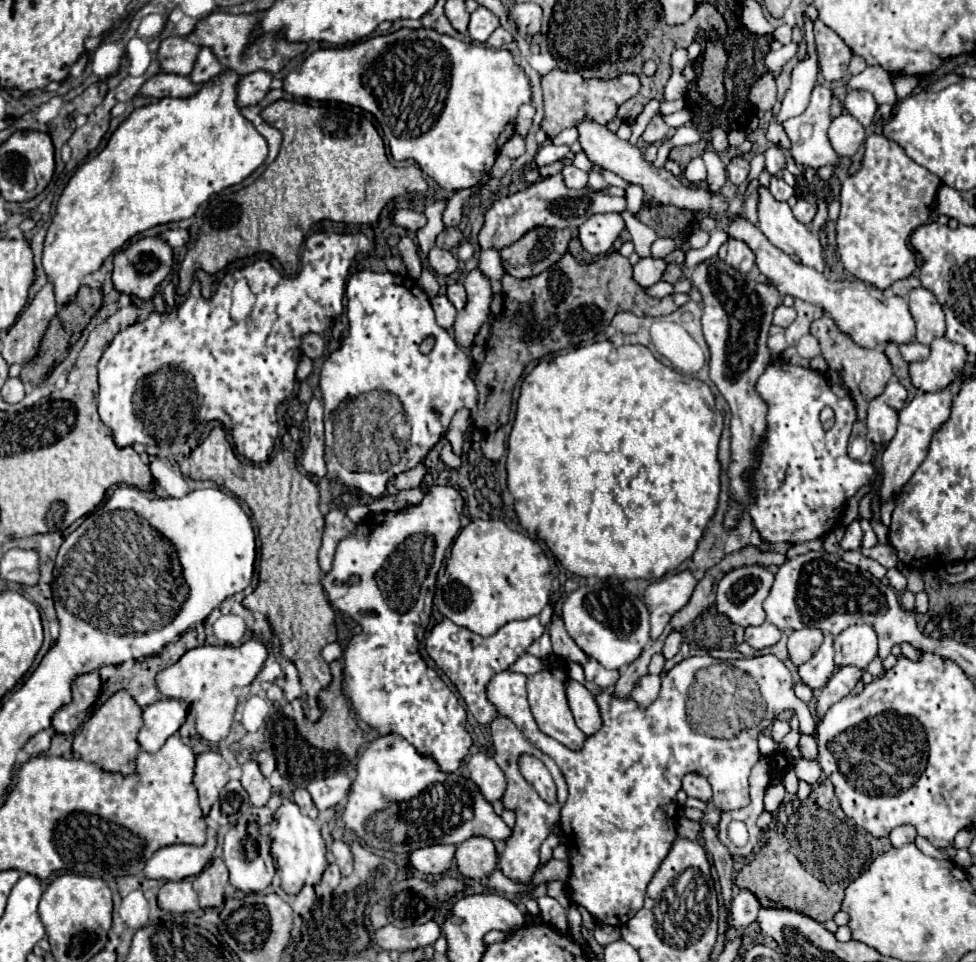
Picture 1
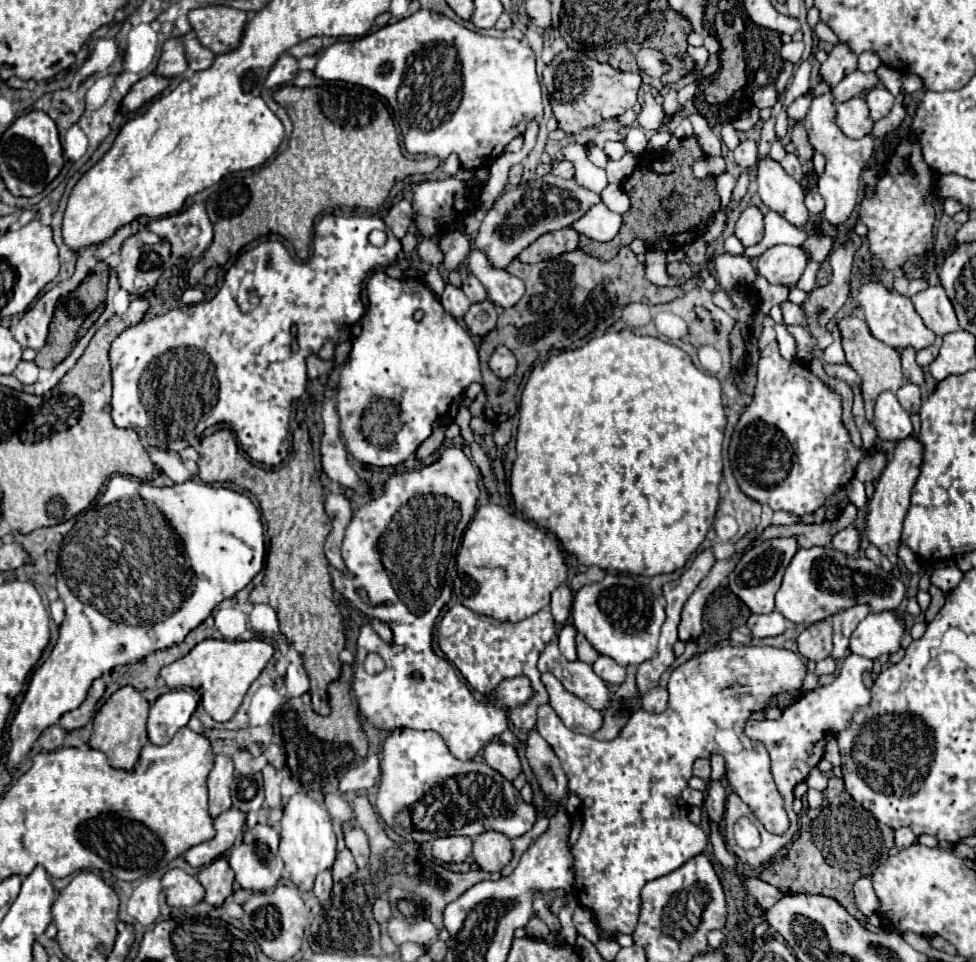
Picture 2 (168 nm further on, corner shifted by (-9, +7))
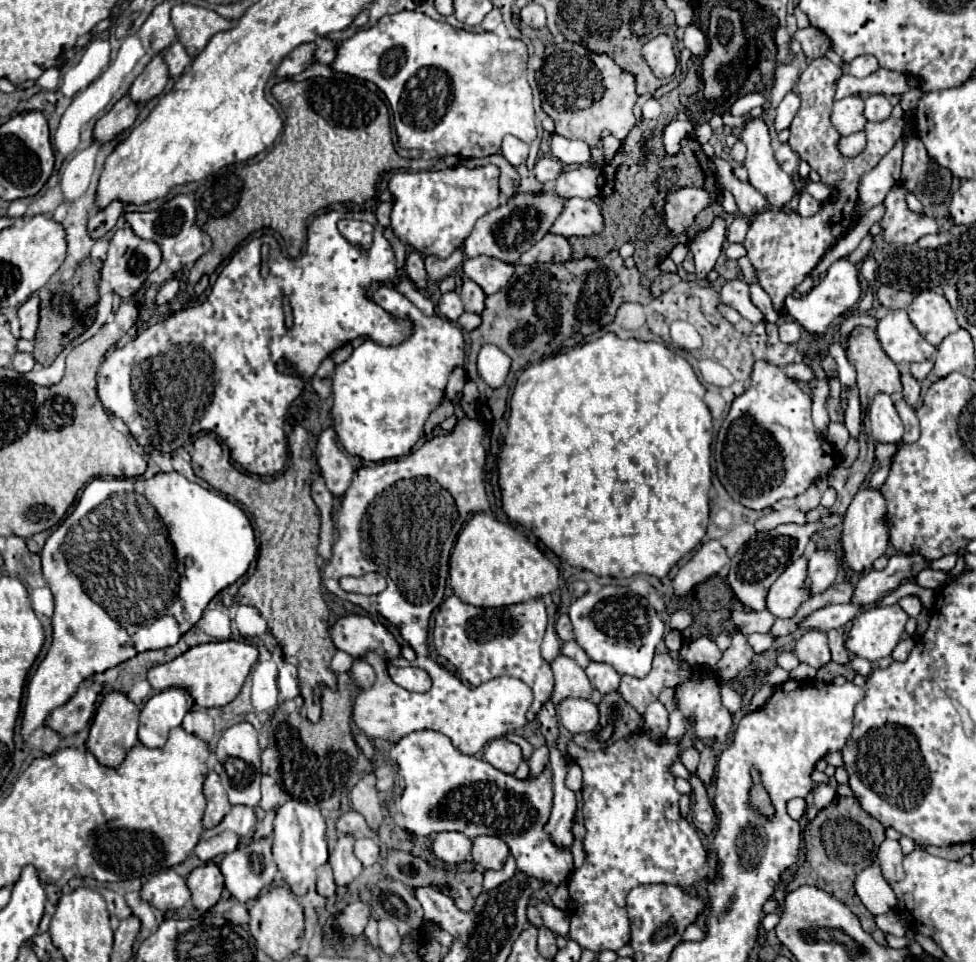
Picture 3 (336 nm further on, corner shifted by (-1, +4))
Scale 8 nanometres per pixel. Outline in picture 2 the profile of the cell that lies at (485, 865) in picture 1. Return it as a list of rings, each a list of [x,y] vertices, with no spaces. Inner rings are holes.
[[[485,831],[473,839],[473,857],[483,871],[501,871],[511,861],[511,839],[497,831]]]

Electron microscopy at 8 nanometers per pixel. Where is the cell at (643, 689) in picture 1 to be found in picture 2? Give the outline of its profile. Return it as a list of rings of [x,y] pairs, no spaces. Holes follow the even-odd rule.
[[[657,685],[655,689],[643,695],[643,709],[649,713],[663,713],[667,709],[667,701],[669,701],[667,689]]]

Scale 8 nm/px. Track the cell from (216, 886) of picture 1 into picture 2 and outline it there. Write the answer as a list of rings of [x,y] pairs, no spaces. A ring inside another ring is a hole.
[[[223,857],[215,859],[207,867],[201,867],[197,879],[205,887],[203,901],[213,907],[219,907],[233,893],[233,871]]]

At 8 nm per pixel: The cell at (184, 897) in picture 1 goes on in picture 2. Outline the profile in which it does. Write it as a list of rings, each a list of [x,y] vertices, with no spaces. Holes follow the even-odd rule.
[[[179,868],[167,871],[161,877],[161,885],[165,889],[167,905],[171,907],[191,907],[203,901],[203,895],[205,895],[205,889],[201,887],[201,883],[193,875]]]

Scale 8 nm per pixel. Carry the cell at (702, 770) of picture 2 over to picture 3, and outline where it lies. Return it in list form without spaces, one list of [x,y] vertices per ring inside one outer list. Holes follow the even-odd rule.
[[[689,748],[681,754],[681,762],[685,764],[685,768],[693,774],[697,770],[697,764],[699,764],[699,752],[695,748]]]

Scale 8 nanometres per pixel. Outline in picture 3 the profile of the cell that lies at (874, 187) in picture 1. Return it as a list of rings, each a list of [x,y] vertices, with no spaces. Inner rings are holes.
[[[895,184],[887,198],[885,198],[885,214],[879,222],[879,226],[883,228],[881,236],[883,242],[887,244],[915,244],[919,238],[923,238],[925,234],[937,234],[937,222],[929,216],[917,214],[913,210],[909,210],[905,198],[907,198],[909,190],[903,184]]]

